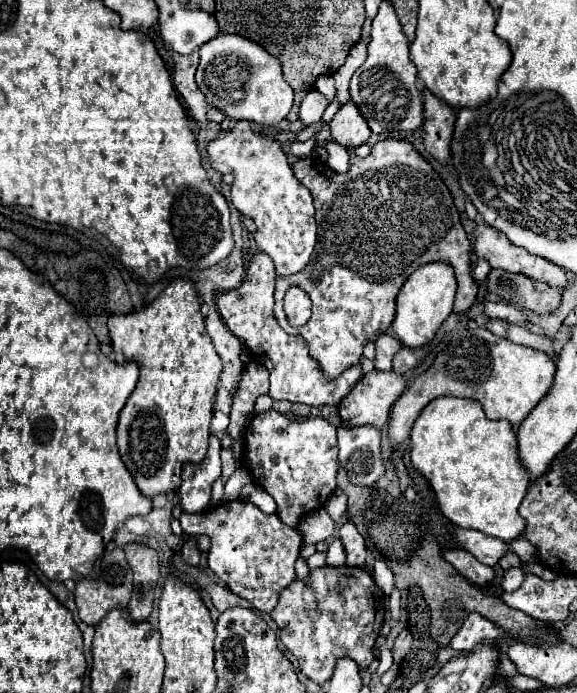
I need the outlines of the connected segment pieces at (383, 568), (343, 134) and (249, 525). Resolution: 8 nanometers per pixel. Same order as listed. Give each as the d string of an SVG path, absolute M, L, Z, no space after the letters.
M385 559L375 561L375 565L373 565L373 579L377 581L377 585L381 585L381 591L385 595L389 595L393 591L393 573L391 573L391 569L389 569Z
M347 101L339 107L335 117L329 123L333 139L343 145L345 149L355 149L361 143L365 143L371 135L371 129L365 125L365 119L361 117L357 105L353 101Z
M245 499L223 501L205 513L183 513L181 529L191 535L207 535L211 539L209 569L239 597L247 599L255 609L271 613L279 601L279 593L295 579L295 561L301 549L297 529L285 525L277 515L265 515L257 505Z

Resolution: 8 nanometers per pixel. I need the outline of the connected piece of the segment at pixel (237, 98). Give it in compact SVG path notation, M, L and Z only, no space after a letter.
M221 35L207 41L199 49L201 61L197 67L197 85L207 101L231 119L247 119L263 125L277 125L293 105L293 89L283 79L281 63L261 45L237 37Z

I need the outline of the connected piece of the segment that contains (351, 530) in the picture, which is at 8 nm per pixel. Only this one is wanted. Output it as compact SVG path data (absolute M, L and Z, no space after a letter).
M347 521L339 529L339 537L341 537L343 547L345 547L345 553L347 553L347 565L363 567L365 565L365 559L367 559L367 547L365 547L365 539L357 531L357 527L351 521Z

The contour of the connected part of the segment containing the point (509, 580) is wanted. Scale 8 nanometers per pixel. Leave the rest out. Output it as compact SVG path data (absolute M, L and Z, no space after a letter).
M513 567L513 569L507 569L507 571L505 571L505 577L503 577L501 587L503 587L505 591L515 591L515 589L521 587L523 581L525 581L525 573L523 573L523 570Z

